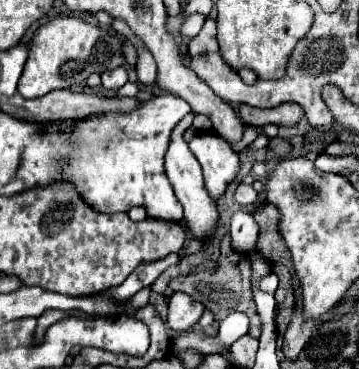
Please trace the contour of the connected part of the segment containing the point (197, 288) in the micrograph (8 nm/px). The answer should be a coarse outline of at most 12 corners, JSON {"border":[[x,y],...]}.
{"border":[[224,236],[216,272],[174,278],[170,288],[202,302],[216,322],[230,312],[262,322],[252,298],[248,254]]}

